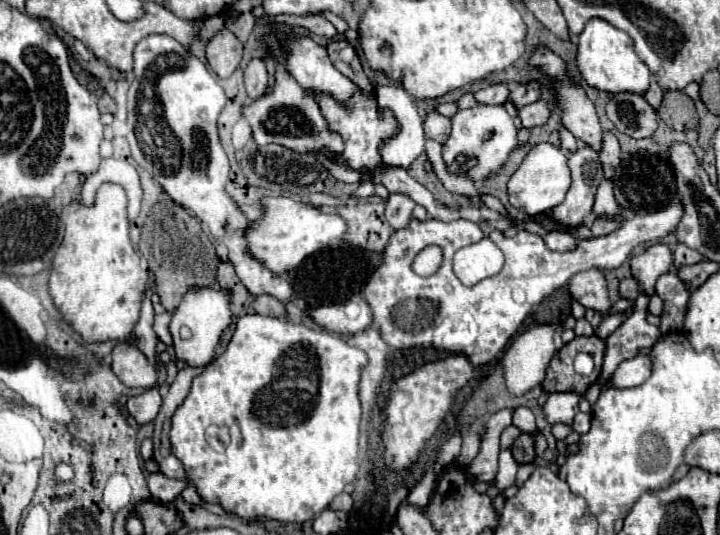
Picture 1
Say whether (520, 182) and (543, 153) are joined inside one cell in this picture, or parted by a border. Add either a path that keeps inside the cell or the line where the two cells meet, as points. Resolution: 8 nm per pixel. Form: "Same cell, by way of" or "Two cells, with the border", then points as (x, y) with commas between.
Same cell, by way of (532, 169)

